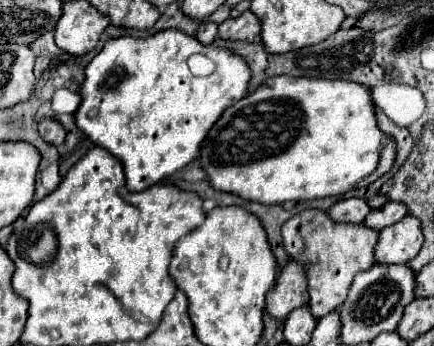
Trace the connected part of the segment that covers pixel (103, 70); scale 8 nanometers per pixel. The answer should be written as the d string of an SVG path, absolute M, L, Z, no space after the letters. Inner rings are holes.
M165 30L165 34L147 38L111 38L85 68L75 124L93 144L119 158L127 188L131 192L141 192L197 158L197 146L201 146L213 122L217 122L225 106L231 106L245 96L247 84L249 68L237 58L237 54L229 54L225 48L201 46L197 38L189 38L179 30Z

